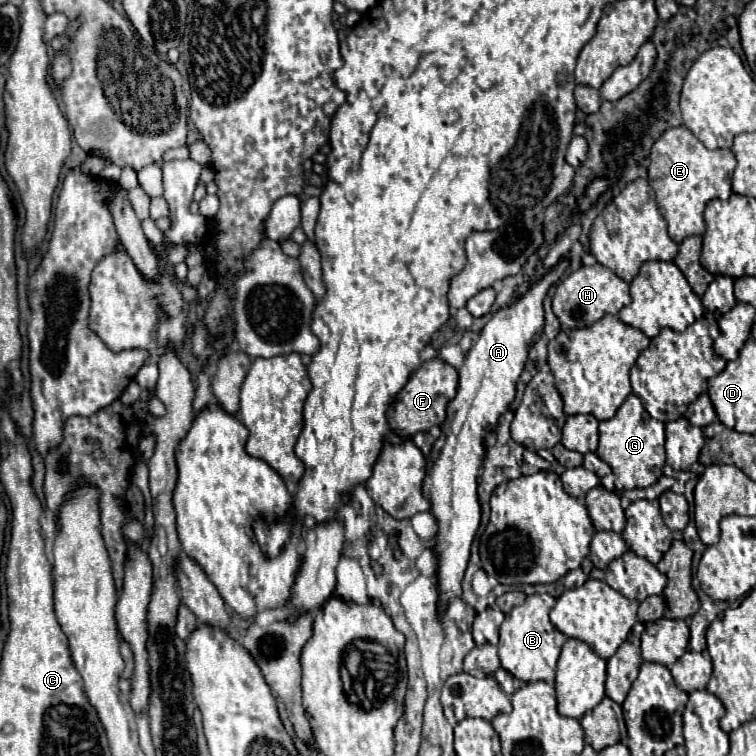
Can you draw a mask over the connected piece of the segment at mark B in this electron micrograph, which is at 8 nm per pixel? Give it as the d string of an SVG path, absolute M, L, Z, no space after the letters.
M548 593L544 595L528 595L526 601L518 607L514 607L504 623L500 625L500 661L502 667L512 673L516 679L532 683L532 681L546 681L554 683L554 671L556 671L556 661L560 655L560 649L566 641L566 635L562 635L554 625L550 627L548 613L554 607L556 599L550 597Z

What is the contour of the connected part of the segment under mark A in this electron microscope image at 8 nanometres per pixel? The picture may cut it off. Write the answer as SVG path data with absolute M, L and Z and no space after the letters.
M562 259L538 283L534 283L532 289L524 293L524 297L502 307L484 325L478 341L472 345L464 365L458 371L458 393L446 407L442 435L432 447L424 479L424 495L432 501L430 513L434 513L440 527L436 537L438 579L444 597L444 605L440 605L440 609L446 609L450 597L462 593L460 583L470 559L470 545L480 525L480 503L476 497L476 479L484 457L484 445L480 445L480 437L484 437L484 429L488 429L488 425L498 423L500 415L514 401L516 381L528 359L528 349L540 339L544 329L542 299L546 297L550 285L562 277L566 267L568 261Z

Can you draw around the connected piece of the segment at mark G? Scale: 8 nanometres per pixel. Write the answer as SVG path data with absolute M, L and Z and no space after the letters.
M628 395L616 415L600 423L600 445L596 455L612 467L618 491L650 487L662 477L662 467L666 463L664 423L650 417L640 397Z

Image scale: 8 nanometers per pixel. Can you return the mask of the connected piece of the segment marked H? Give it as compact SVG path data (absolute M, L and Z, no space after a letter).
M596 263L596 265L590 265L590 267L580 267L578 271L572 271L564 281L558 283L556 293L552 297L552 309L554 309L554 315L560 319L560 323L564 327L576 329L576 327L592 325L608 313L618 315L618 311L622 307L626 307L630 301L632 299L630 299L628 283L622 281L608 267Z

